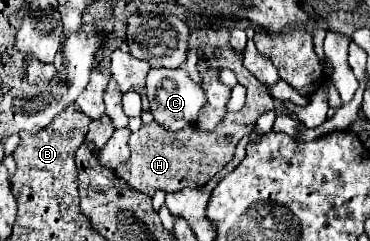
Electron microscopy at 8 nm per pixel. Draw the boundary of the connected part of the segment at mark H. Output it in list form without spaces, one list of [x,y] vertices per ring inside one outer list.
[[[227,39],[223,41],[221,55],[211,59],[209,63],[217,65],[217,67],[227,67],[237,75],[239,83],[247,89],[245,105],[237,113],[227,113],[223,123],[219,123],[215,127],[215,131],[203,131],[197,125],[191,125],[177,133],[171,133],[171,131],[165,131],[163,127],[159,127],[157,123],[141,125],[141,129],[131,133],[131,137],[129,137],[131,157],[115,171],[115,175],[119,179],[123,179],[129,187],[133,187],[135,191],[141,191],[141,193],[153,197],[153,193],[159,189],[165,193],[173,193],[173,191],[179,191],[185,187],[205,185],[217,171],[221,171],[231,161],[231,157],[235,153],[235,145],[253,131],[258,117],[265,111],[275,109],[275,99],[269,95],[267,87],[261,81],[257,81],[243,67],[243,53],[233,51]]]

